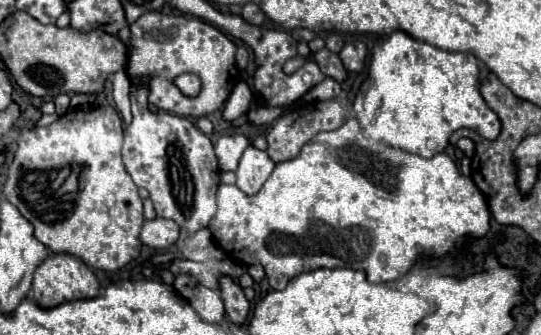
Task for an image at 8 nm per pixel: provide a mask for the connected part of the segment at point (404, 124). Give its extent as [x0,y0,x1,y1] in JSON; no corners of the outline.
[353,32,501,158]

